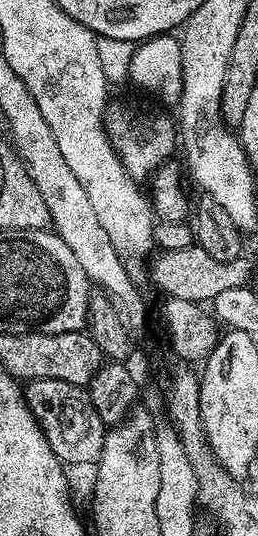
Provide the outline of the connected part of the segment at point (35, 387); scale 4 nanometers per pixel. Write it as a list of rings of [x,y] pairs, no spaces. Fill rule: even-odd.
[[[56,378],[30,380],[24,386],[24,399],[39,422],[50,449],[66,466],[94,466],[99,462],[107,425],[91,403],[90,394],[72,382]]]

